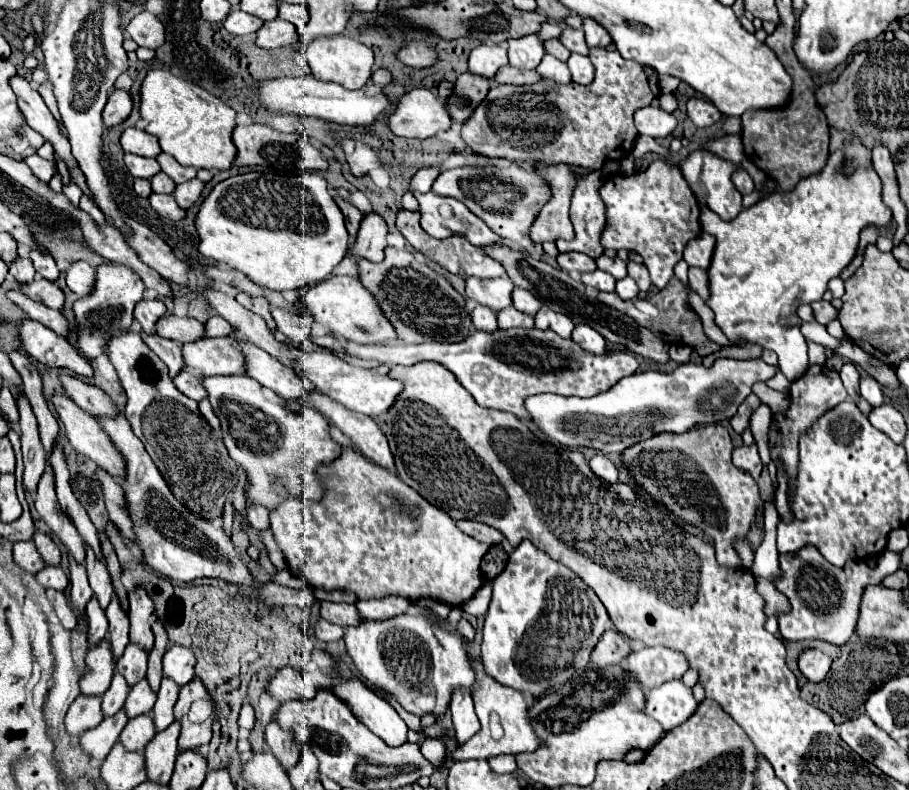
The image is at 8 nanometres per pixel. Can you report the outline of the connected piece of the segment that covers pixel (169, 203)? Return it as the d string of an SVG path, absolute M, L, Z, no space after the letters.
M152 193L152 195L148 197L148 201L150 201L152 209L154 209L158 215L166 217L166 219L178 221L178 219L182 219L182 217L184 217L184 211L176 205L176 201L174 201L174 197L172 197L172 195Z

